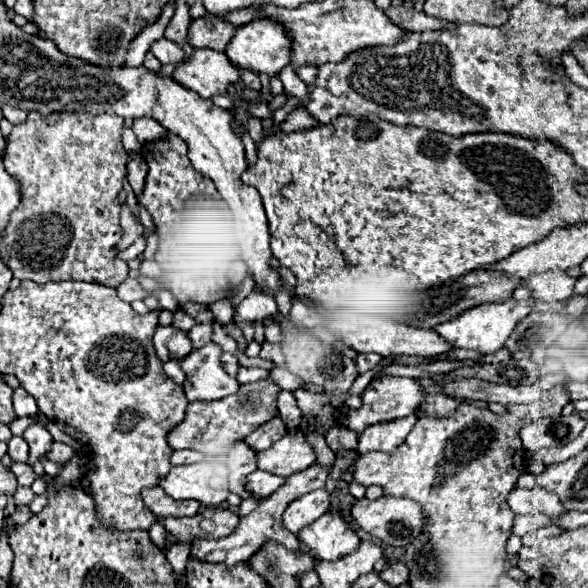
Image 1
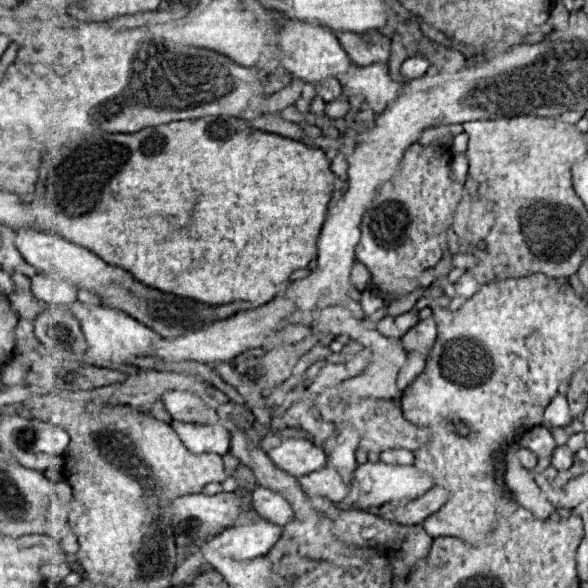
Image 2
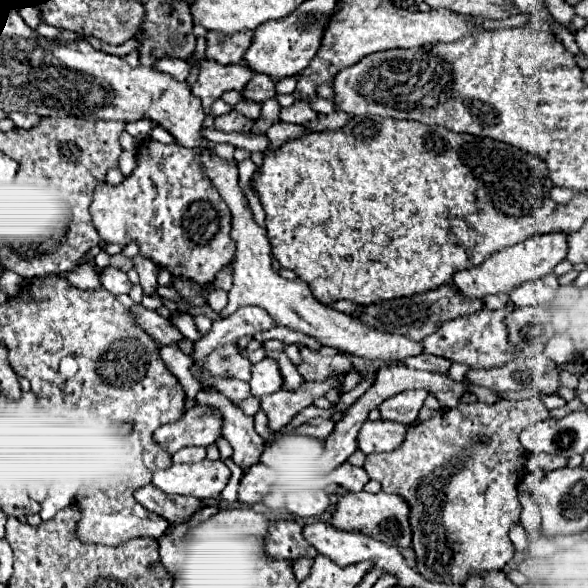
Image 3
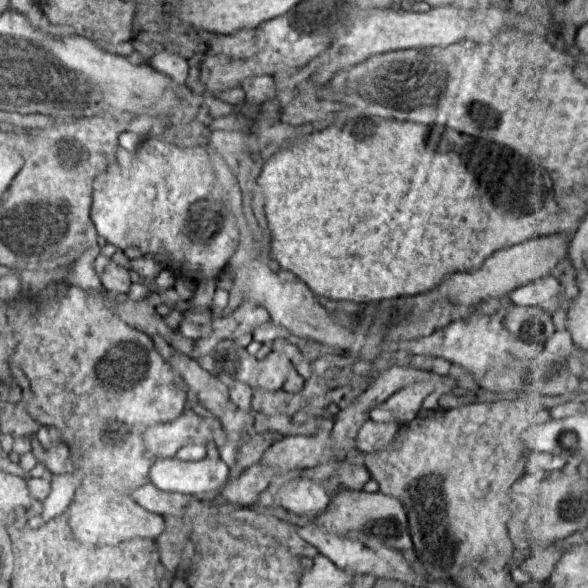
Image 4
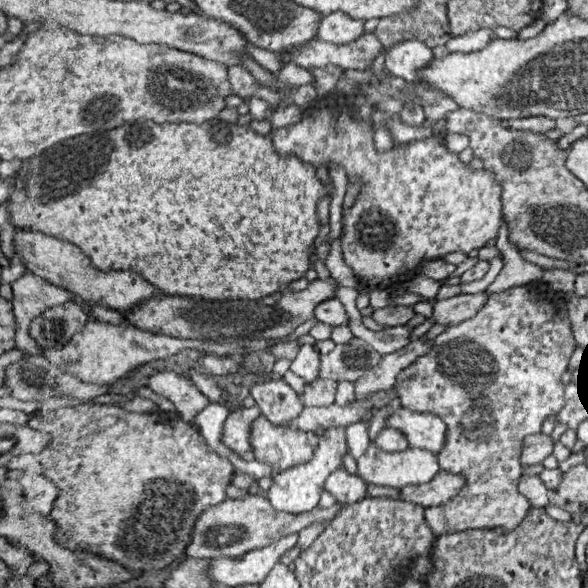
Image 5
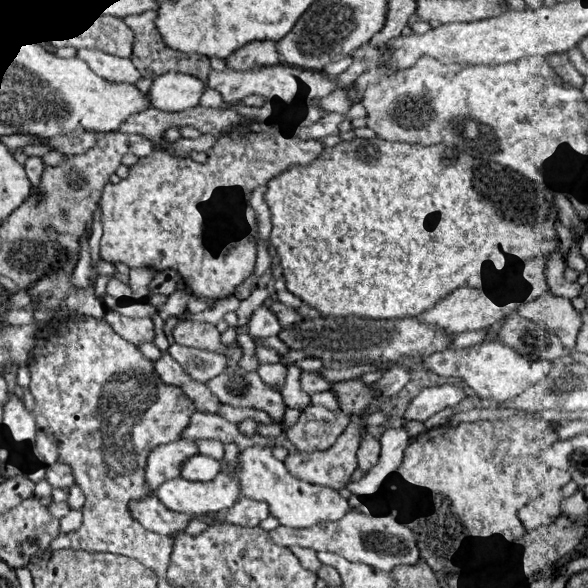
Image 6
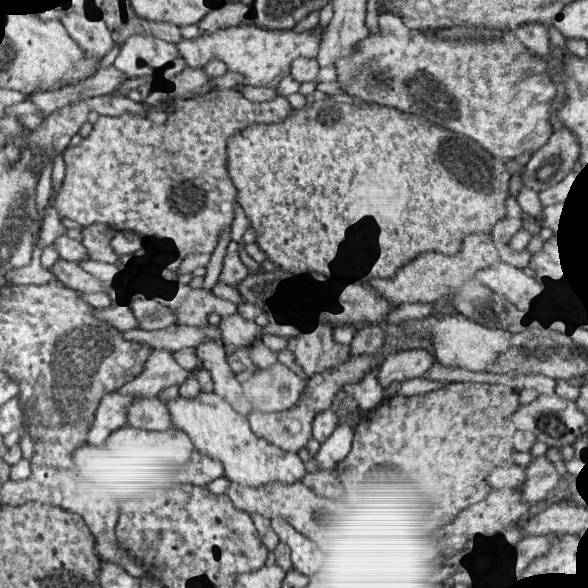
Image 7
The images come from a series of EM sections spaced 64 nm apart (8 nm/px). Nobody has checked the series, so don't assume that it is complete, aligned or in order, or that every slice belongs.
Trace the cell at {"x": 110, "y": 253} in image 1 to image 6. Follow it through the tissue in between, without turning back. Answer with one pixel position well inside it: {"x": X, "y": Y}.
{"x": 22, "y": 253}

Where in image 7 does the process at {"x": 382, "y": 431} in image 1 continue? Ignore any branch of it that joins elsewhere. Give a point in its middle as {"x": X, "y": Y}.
{"x": 325, "y": 424}

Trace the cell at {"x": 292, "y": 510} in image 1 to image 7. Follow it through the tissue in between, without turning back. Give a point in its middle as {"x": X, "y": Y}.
{"x": 211, "y": 425}

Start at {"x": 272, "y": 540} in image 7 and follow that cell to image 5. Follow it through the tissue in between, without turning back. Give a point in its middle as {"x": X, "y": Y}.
{"x": 304, "y": 539}

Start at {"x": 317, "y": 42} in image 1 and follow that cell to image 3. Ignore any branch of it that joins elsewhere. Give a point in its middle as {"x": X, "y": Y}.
{"x": 367, "y": 24}

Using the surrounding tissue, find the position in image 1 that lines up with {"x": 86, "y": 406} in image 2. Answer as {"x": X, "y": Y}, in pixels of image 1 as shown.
{"x": 504, "y": 401}

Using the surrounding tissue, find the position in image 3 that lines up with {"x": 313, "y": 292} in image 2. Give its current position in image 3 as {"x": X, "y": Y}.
{"x": 274, "y": 292}

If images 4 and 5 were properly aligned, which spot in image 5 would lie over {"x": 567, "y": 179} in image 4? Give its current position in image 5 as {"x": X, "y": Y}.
{"x": 4, "y": 167}

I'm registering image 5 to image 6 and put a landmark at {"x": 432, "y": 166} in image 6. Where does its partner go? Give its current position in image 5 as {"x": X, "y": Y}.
{"x": 150, "y": 144}

